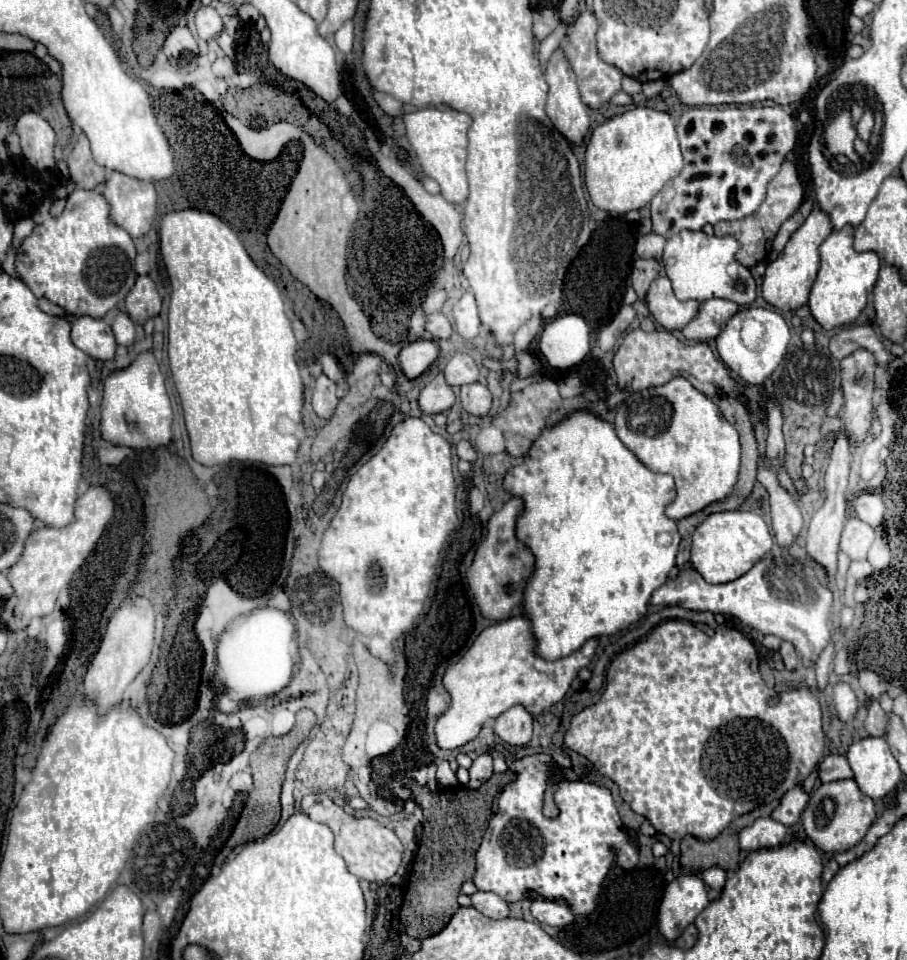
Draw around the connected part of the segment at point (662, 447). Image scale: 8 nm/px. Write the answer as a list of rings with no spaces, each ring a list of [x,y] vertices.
[[[674,377],[666,385],[652,387],[640,393],[630,393],[618,407],[614,429],[620,441],[648,467],[658,473],[668,473],[676,481],[676,497],[666,507],[666,517],[680,521],[692,513],[702,511],[706,505],[724,499],[738,477],[740,467],[740,441],[738,431],[722,417],[718,403],[698,389],[694,389],[684,377]]]

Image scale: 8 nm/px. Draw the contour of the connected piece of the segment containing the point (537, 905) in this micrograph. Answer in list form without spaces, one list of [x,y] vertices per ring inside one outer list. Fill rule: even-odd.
[[[536,899],[532,901],[532,915],[534,919],[538,919],[540,923],[552,925],[552,927],[566,927],[574,921],[572,911],[556,901],[548,901],[548,899]]]

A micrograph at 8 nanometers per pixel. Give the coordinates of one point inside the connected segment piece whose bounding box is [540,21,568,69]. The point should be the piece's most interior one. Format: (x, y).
(550, 43)

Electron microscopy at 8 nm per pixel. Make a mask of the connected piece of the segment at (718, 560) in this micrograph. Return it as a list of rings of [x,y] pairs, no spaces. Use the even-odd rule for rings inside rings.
[[[722,511],[712,513],[704,523],[700,523],[692,537],[692,557],[690,563],[704,577],[706,583],[728,583],[752,569],[754,563],[764,559],[772,547],[770,531],[764,519],[754,511]]]

